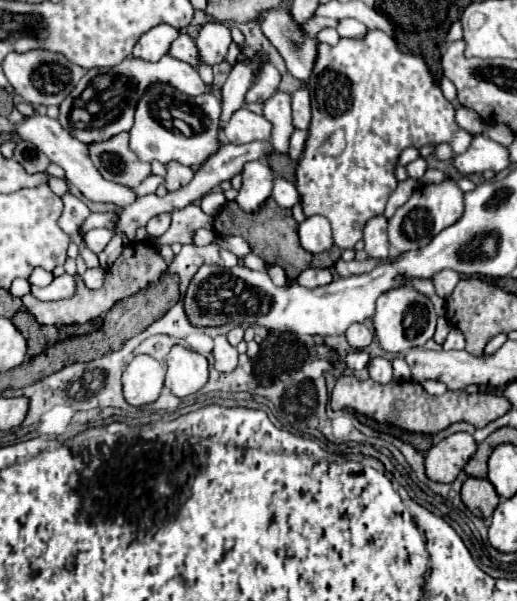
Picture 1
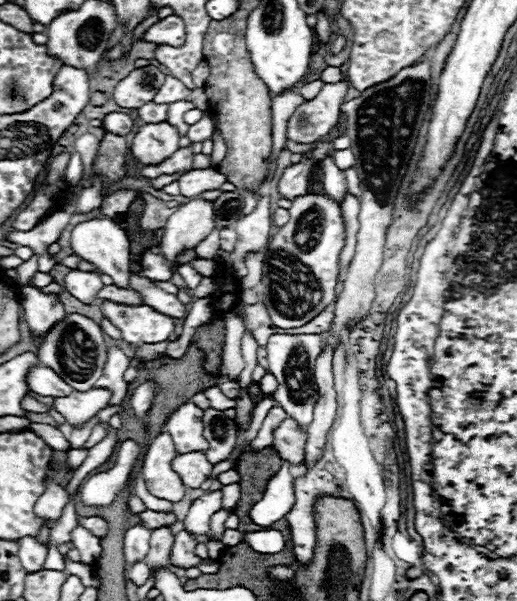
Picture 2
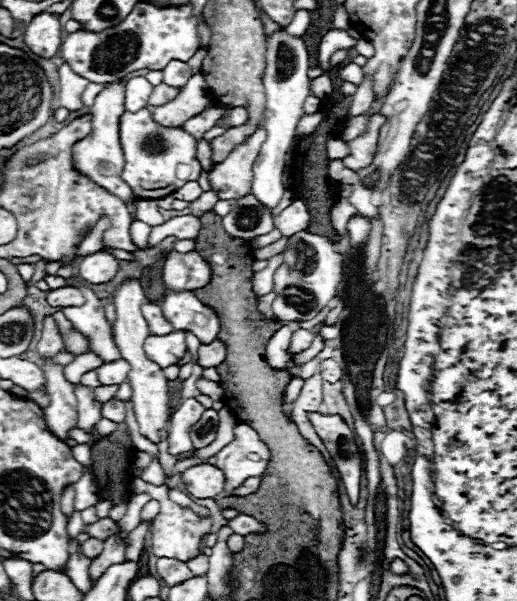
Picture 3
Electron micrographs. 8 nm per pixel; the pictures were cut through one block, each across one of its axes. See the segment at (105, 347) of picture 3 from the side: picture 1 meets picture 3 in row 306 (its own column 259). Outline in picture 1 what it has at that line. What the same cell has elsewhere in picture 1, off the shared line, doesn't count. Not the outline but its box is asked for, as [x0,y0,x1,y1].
[246,64,280,104]

